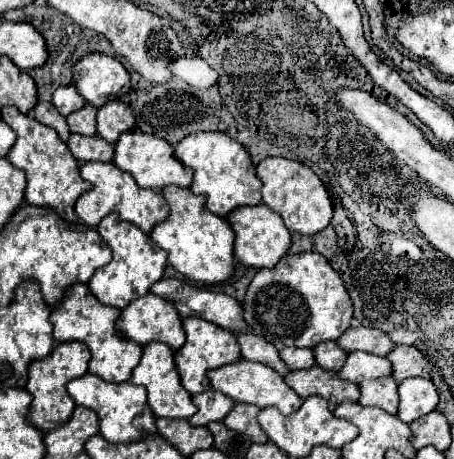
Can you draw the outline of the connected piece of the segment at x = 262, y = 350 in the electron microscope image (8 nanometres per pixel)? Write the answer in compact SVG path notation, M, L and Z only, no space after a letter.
M239 332L235 334L241 346L241 356L249 358L253 362L263 362L267 366L271 366L273 370L277 370L281 376L285 376L289 370L285 368L285 364L281 364L279 352L273 344L269 344L267 340L261 340L261 336L255 336L251 332Z

